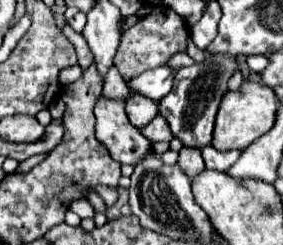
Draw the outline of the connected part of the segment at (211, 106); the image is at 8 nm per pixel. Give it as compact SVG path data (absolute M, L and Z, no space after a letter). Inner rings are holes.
M208 54L204 62L196 62L188 68L178 70L174 78L174 88L166 98L160 100L158 110L162 118L166 118L172 134L182 140L188 148L204 148L212 140L212 128L214 128L214 116L220 106L220 100L224 92L228 90L226 82L238 68L238 62L234 56L222 56L222 54Z

